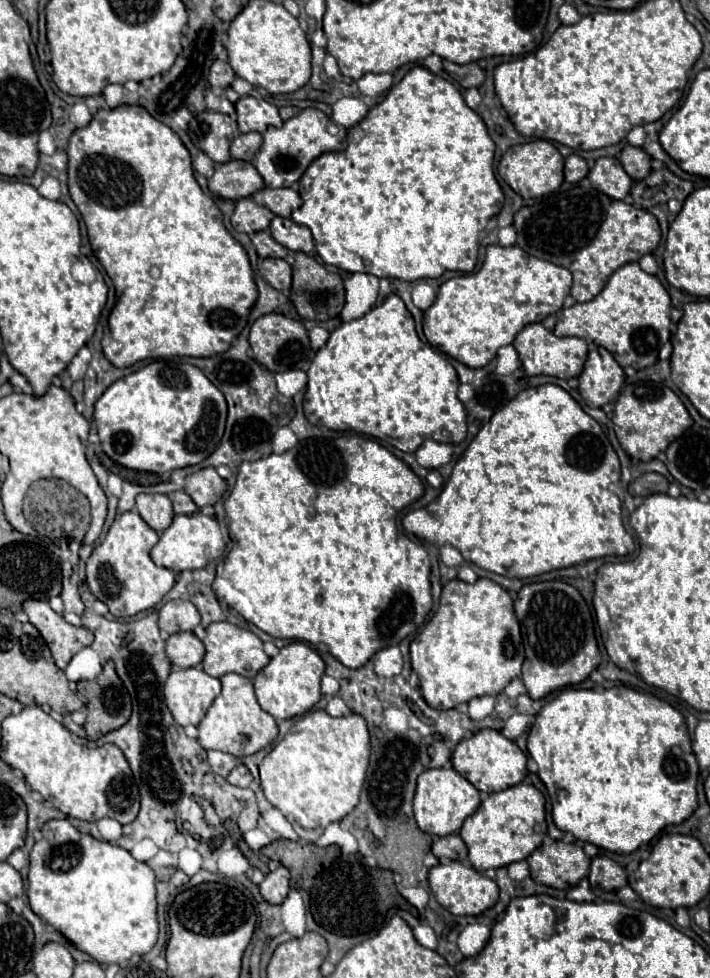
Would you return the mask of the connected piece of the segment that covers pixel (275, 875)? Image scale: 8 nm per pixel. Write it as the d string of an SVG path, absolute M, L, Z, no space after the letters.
M278 864L278 868L274 871L269 871L269 873L264 877L264 881L258 885L260 889L260 895L272 903L272 905L280 905L284 901L284 897L288 895L290 891L290 873L288 869L283 865Z

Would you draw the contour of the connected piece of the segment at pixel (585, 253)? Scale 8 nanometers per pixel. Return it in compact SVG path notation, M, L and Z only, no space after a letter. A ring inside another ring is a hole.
M586 179L578 181L578 183L562 183L558 191L554 191L548 197L542 197L532 207L522 207L514 215L514 227L518 231L516 245L520 249L524 249L526 253L532 253L534 257L562 265L572 273L574 281L572 281L570 293L580 303L594 299L604 289L606 281L620 265L638 261L646 253L652 253L661 240L661 230L652 213L648 213L646 209L638 209L634 205L626 205L622 201L610 199L608 195L594 191Z

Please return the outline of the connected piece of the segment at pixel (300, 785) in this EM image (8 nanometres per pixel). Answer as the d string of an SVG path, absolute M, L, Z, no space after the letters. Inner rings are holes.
M322 709L312 710L296 719L286 737L262 759L259 764L262 791L290 821L298 837L306 843L314 843L330 823L354 814L366 777L368 757L370 737L366 721L360 715L330 717Z

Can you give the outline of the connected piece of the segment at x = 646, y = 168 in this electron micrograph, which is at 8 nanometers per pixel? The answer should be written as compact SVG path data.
M626 145L620 153L620 163L624 167L624 171L634 179L634 181L642 181L644 177L648 177L648 173L652 171L650 169L650 155L640 149L640 147L632 147L632 145Z

